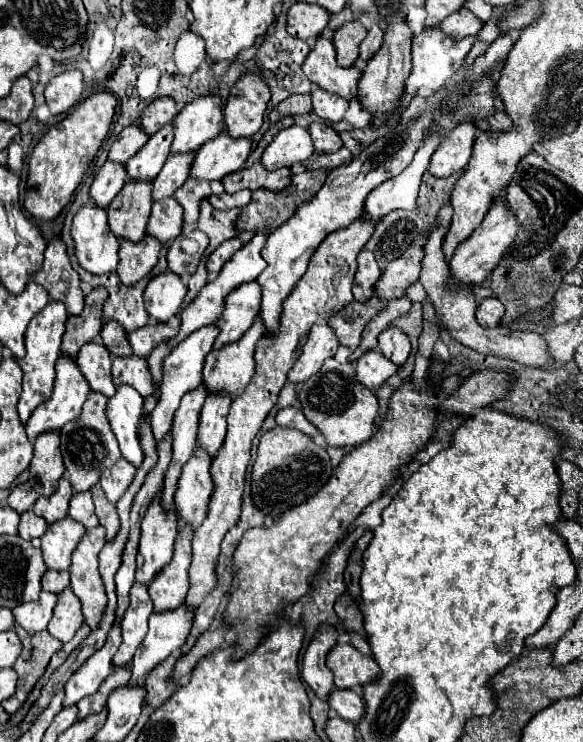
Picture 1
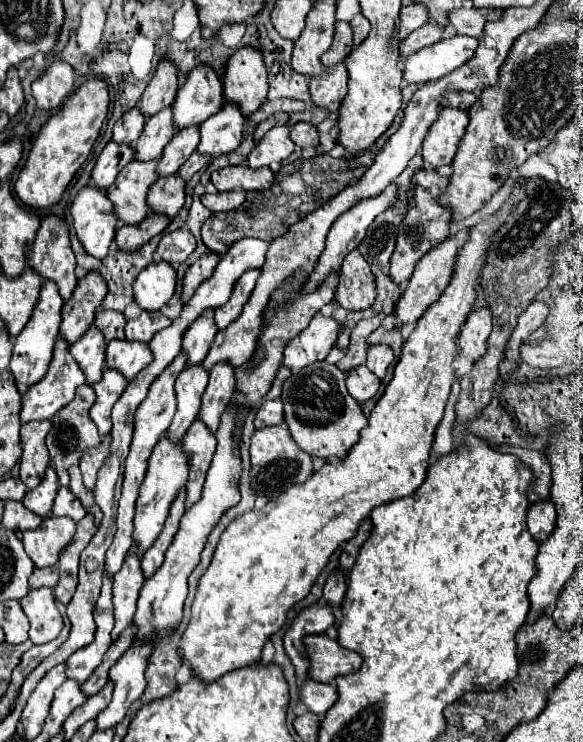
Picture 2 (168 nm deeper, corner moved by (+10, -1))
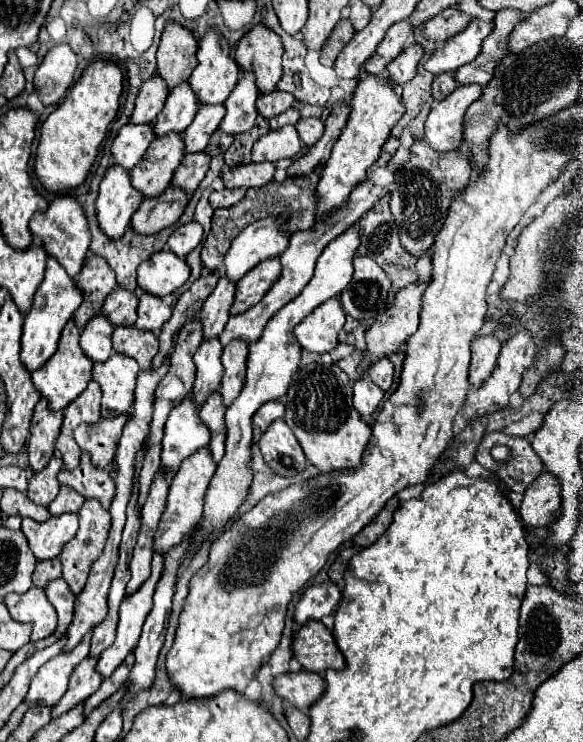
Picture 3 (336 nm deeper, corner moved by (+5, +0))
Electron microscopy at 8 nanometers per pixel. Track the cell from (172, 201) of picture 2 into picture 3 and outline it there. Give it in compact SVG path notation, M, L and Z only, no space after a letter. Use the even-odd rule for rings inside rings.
M205 151L199 153L187 153L181 161L181 165L177 167L171 185L175 187L183 187L187 191L187 195L193 195L197 185L203 181L205 173L209 171L209 163L211 157L207 157Z

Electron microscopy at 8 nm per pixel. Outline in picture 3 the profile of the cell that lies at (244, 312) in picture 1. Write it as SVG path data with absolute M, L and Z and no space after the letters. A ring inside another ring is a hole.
M273 257L255 265L247 275L243 275L237 283L237 295L231 307L231 315L243 313L255 303L259 303L263 295L273 287L273 283L279 279L279 273L281 273L279 257Z

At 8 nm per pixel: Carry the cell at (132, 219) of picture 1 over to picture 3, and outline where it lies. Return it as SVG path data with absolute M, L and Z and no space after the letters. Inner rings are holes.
M183 133L155 137L145 157L131 169L131 183L145 197L157 197L169 187L175 169L183 159Z

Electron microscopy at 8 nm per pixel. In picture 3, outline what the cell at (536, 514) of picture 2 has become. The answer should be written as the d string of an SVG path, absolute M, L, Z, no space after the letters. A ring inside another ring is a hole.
M541 473L527 489L519 507L523 523L529 529L549 527L553 513L561 507L561 485L551 473Z

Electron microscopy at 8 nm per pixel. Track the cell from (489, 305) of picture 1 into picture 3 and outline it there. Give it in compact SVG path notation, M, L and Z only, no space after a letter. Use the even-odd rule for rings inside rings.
M493 335L475 337L471 343L471 367L469 367L469 383L473 389L479 389L487 377L497 367L497 357L501 351L501 341Z

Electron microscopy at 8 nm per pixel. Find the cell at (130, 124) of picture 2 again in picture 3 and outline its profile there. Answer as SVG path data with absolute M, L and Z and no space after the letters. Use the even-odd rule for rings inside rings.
M157 73L145 79L135 101L131 123L151 123L161 113L167 95L169 95L169 87L161 77L157 77Z

